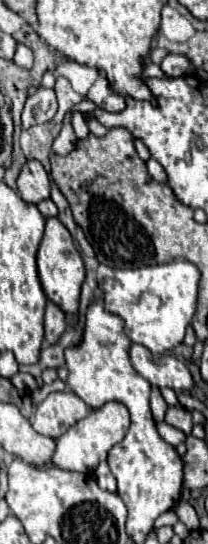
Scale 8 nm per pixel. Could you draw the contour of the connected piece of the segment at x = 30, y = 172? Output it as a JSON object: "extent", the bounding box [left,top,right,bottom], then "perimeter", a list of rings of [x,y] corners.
{"extent":[18,159,50,205],"perimeter":[[[28,159],[28,163],[22,167],[18,177],[18,193],[30,205],[50,199],[50,179],[38,161]]]}

